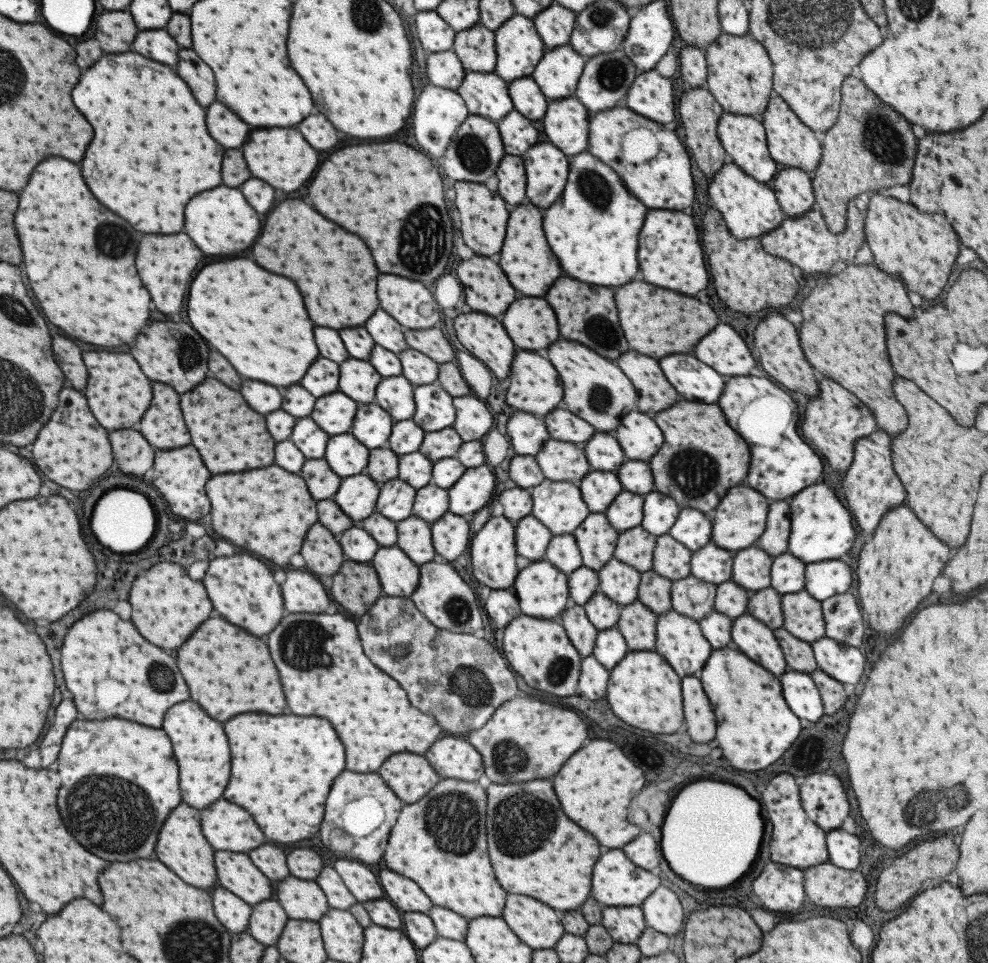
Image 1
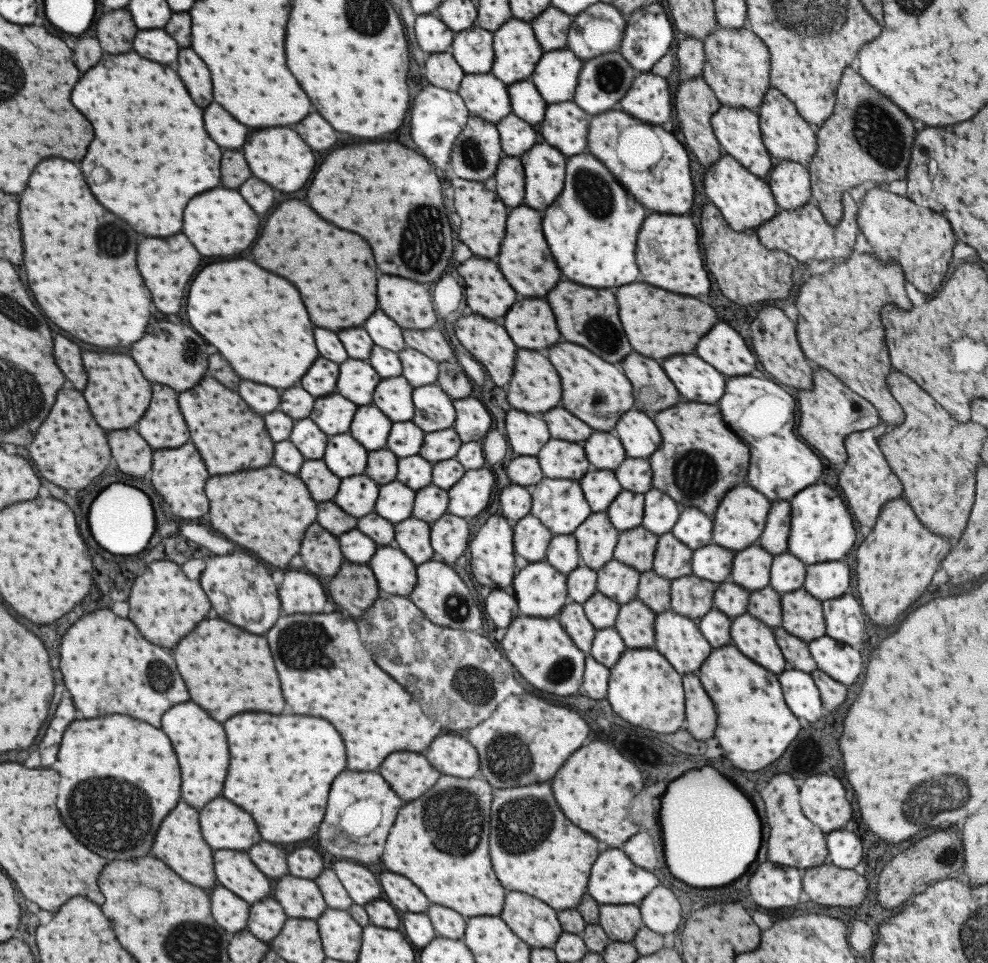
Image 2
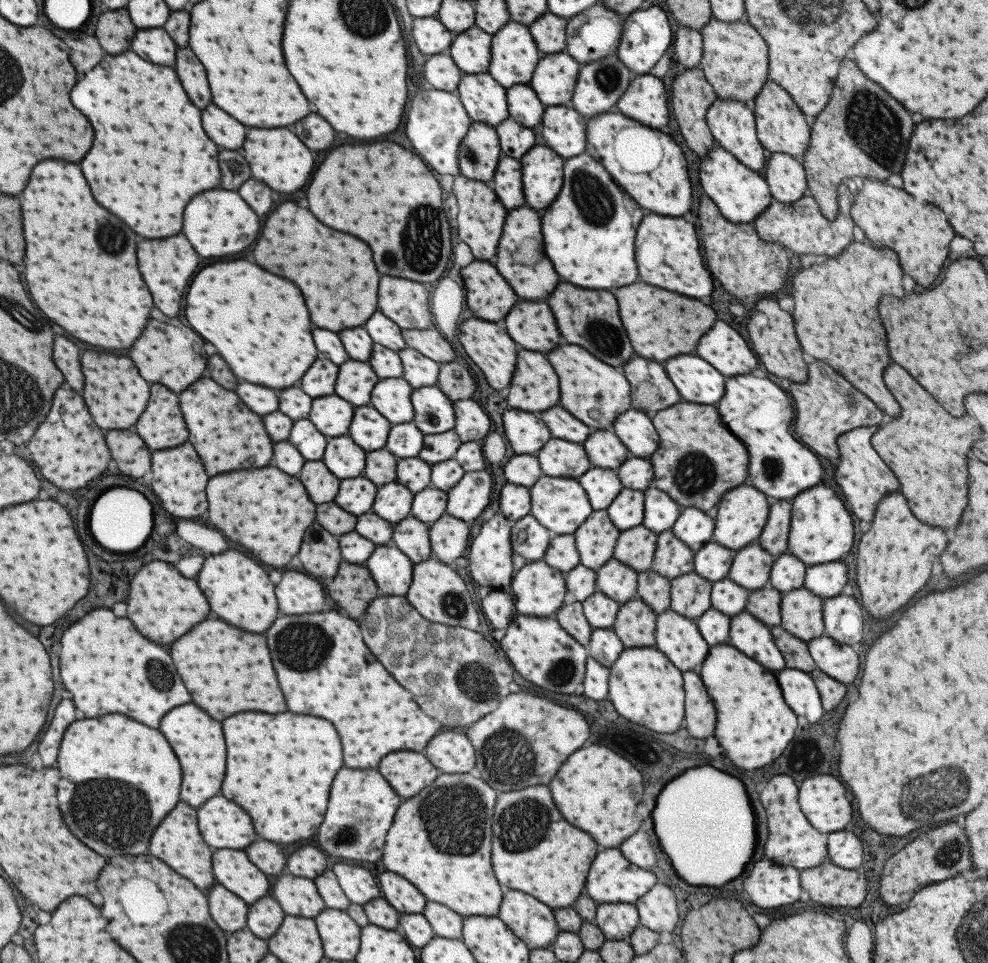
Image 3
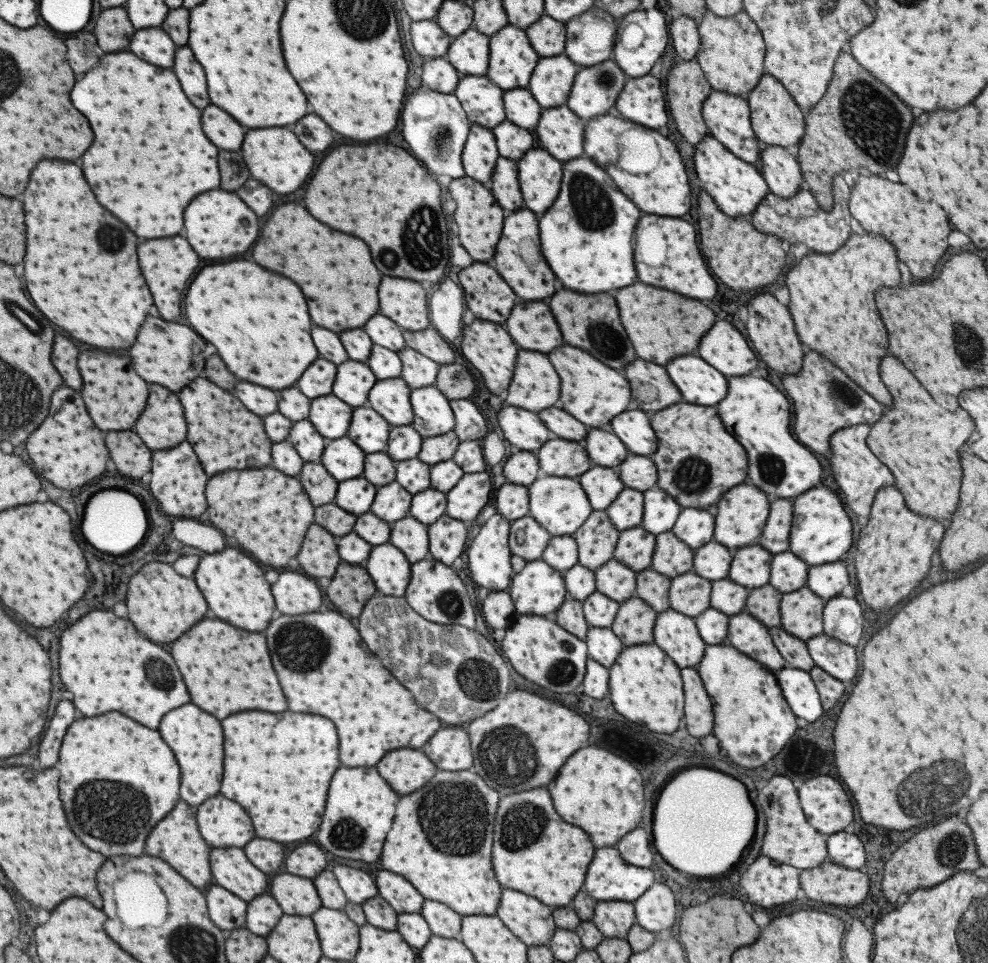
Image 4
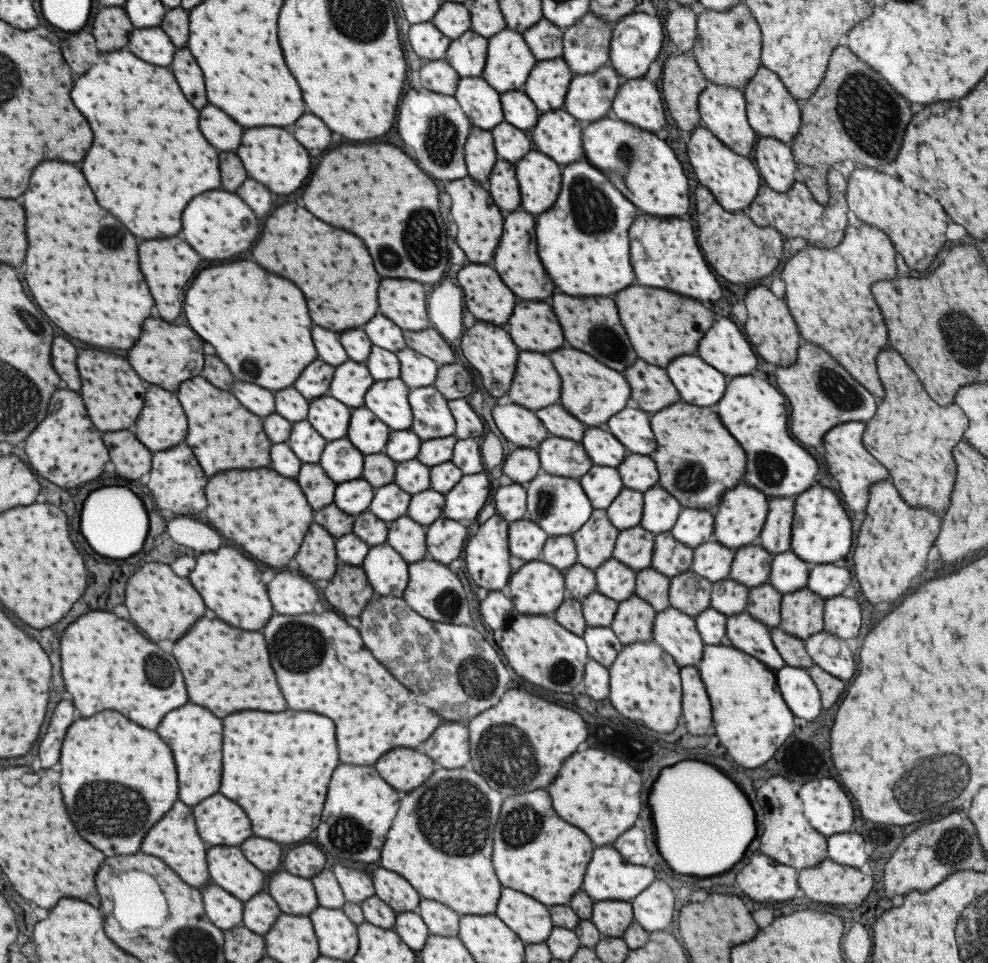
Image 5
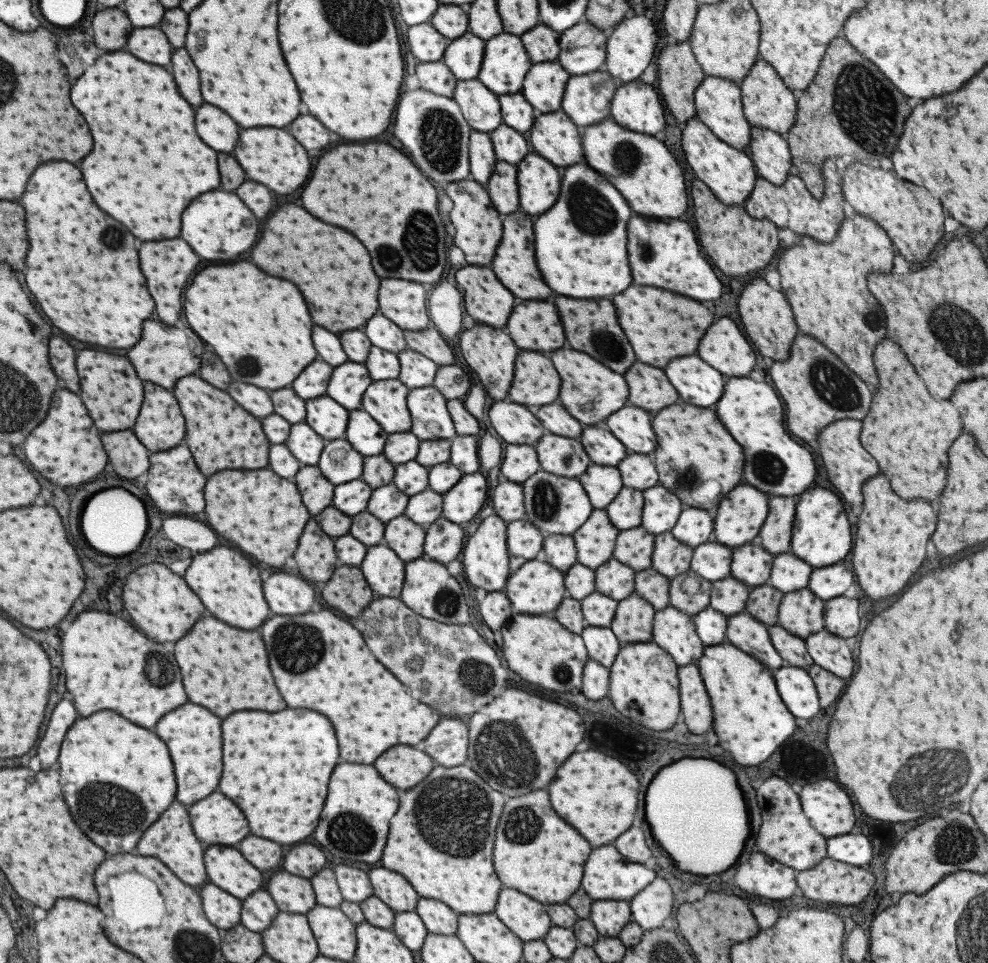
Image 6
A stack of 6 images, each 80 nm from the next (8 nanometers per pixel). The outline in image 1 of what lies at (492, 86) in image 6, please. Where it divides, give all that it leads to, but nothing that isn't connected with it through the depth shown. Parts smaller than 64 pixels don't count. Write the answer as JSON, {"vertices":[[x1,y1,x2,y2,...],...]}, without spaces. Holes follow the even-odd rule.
{"vertices":[[514,14,494,31,494,72,506,83,527,77,545,51,532,19]]}

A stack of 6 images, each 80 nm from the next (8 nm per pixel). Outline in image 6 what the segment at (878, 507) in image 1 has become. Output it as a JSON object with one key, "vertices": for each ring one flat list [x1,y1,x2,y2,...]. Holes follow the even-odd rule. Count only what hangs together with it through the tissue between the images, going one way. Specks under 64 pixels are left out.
{"vertices":[[849,418,830,422,819,434,813,445,819,451,821,460,827,470,827,478,839,492,843,503,851,506,861,504,861,486,868,478,880,474,877,461,860,446,859,435,861,421]]}

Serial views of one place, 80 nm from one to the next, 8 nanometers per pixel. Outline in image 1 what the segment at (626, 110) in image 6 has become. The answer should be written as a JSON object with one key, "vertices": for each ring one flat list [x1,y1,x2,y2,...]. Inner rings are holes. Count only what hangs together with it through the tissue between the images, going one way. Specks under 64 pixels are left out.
{"vertices":[[655,69,639,72,627,92,625,106,629,110,641,114,643,118,649,118,649,120,655,120,655,122,661,122,662,125,667,126,665,122,674,120,673,114,675,114,675,98,671,94,671,80,662,77]]}

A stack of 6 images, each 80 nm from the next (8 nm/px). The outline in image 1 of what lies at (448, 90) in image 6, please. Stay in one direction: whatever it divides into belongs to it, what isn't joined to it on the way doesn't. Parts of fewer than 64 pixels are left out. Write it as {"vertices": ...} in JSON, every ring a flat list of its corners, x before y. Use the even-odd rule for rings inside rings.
{"vertices":[[449,49,428,53,426,58,425,74,429,84,455,91,465,73,457,55]]}

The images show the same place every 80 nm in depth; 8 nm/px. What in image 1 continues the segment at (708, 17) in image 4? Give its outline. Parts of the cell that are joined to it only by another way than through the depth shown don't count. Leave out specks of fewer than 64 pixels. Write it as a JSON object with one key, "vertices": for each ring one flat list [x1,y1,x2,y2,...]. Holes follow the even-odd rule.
{"vertices":[[721,31,720,36,708,45,704,50,706,60,706,84,705,88,713,96,717,104,724,112,742,114,755,119,761,118,766,109,772,90,772,64,766,50,757,43,751,35,733,36]]}

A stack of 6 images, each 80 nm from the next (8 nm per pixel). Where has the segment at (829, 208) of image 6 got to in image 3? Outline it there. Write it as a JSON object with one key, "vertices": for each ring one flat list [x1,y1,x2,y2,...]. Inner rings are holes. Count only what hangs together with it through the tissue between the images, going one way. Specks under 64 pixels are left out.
{"vertices":[[841,183,837,187,838,211,835,220,827,220,818,209,813,197,806,193,795,202,779,202,772,198,768,208,751,222,758,237,765,242,776,242,789,248,794,254,812,254,814,258,837,256,852,241,851,230,854,222,850,217,850,208,854,196]]}

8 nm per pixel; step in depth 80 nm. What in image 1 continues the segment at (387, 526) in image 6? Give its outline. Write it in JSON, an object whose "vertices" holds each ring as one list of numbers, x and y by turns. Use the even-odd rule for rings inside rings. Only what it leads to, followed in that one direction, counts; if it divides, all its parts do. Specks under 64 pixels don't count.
{"vertices":[[411,514,396,523,396,545,416,564,432,561,435,551,431,542,430,523]]}

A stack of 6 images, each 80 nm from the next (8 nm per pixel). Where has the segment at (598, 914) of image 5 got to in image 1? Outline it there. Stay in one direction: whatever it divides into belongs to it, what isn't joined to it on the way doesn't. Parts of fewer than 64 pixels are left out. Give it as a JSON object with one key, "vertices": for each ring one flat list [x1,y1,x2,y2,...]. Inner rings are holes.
{"vertices":[[615,906,602,908,600,922,613,942,633,944,646,927,643,913,639,906]]}

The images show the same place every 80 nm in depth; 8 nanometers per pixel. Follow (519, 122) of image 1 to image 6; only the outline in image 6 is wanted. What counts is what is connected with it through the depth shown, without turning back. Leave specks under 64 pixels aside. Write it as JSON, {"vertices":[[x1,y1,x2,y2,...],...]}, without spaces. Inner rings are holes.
{"vertices":[[503,122,489,136,497,161,516,165,529,152,529,144,523,138,523,133,509,128]]}

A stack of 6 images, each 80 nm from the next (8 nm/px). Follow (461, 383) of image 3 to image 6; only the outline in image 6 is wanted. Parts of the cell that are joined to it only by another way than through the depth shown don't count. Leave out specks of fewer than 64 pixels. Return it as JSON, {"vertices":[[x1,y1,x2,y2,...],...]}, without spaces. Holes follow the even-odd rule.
{"vertices":[[457,365,439,366,436,370,431,386,440,392,445,401,460,399,471,384,469,376]]}

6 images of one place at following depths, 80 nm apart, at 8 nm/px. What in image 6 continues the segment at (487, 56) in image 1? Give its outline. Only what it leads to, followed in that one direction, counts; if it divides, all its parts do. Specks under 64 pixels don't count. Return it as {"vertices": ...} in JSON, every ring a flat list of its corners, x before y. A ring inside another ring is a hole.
{"vertices":[[467,30,449,42,442,61,458,81,475,79,484,57,484,45,485,41]]}

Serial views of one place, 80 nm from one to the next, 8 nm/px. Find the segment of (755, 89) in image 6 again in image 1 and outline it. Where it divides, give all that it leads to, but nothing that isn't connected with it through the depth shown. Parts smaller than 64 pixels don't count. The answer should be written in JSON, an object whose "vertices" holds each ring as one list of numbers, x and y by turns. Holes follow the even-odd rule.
{"vertices":[[773,91,770,93,766,109,759,120,765,131,769,156,779,166,800,168,809,174,814,172,820,161,821,143,815,138,813,131,797,118,780,96,777,96,777,93]]}

